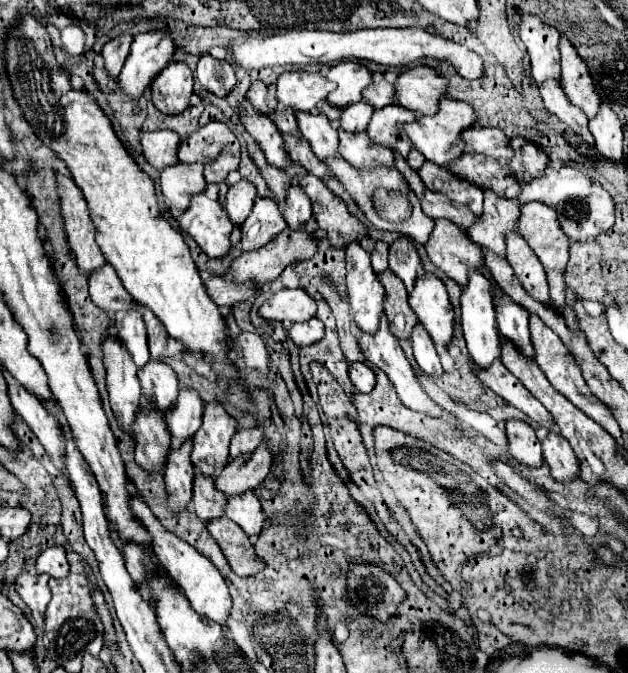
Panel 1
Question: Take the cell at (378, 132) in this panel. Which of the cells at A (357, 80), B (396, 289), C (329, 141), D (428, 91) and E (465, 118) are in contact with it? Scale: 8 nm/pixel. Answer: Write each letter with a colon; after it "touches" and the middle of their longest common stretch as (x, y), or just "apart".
A: apart
B: apart
C: apart
D: touches (405, 108)
E: touches (405, 134)

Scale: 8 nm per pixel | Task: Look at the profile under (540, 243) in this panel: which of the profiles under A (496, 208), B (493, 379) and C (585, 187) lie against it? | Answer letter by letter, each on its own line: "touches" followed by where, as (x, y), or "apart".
A: touches (518, 220)
B: apart
C: touches (554, 211)

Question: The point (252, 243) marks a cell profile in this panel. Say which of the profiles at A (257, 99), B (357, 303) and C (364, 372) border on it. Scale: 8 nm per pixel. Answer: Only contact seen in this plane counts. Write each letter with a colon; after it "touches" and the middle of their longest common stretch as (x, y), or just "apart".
A: apart
B: apart
C: apart

